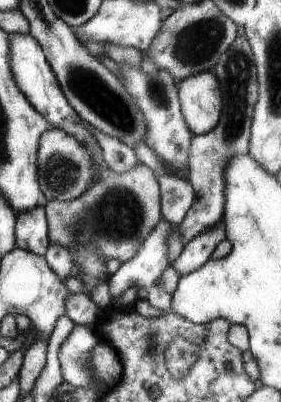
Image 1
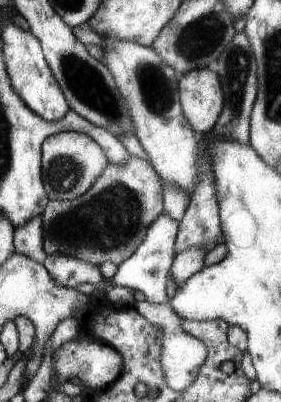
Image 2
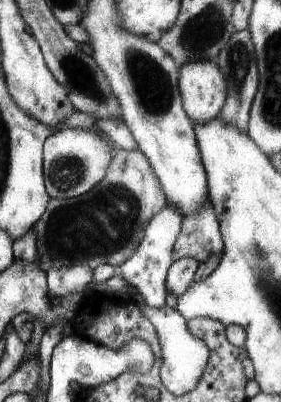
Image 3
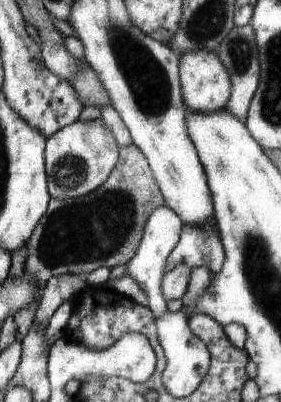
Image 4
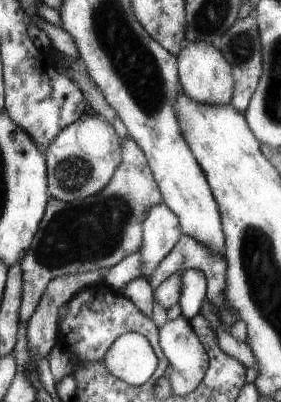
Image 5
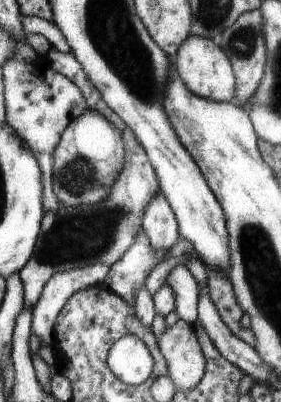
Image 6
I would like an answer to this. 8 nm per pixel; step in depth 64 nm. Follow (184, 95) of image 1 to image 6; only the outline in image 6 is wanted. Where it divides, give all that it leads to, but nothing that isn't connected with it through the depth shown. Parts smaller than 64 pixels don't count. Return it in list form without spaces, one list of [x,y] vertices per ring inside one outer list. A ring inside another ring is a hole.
[[[189,36],[179,46],[175,58],[173,58],[177,74],[183,78],[183,84],[189,92],[193,92],[199,98],[207,98],[213,102],[231,102],[235,96],[235,74],[231,68],[231,62],[227,54],[221,50],[217,40],[201,38],[201,36]]]

